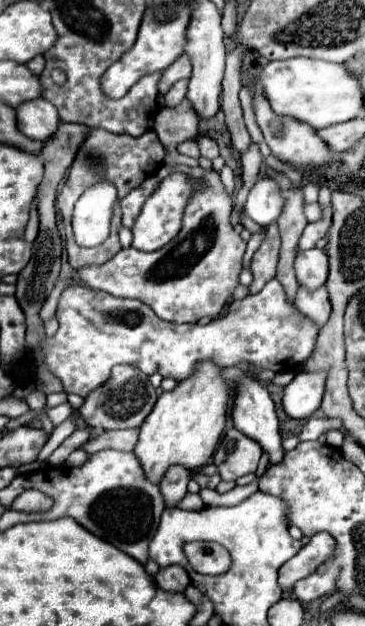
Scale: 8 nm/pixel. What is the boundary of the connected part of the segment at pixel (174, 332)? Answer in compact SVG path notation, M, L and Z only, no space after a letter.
M271 280L265 284L265 288L259 294L245 296L243 300L235 300L229 306L227 316L211 320L209 324L173 324L157 318L149 306L145 306L139 300L129 298L115 298L107 292L89 290L89 286L77 284L67 288L57 306L57 318L59 318L59 330L51 338L41 340L41 354L43 362L49 368L53 376L57 376L67 392L87 396L89 392L101 388L101 384L107 382L111 376L111 368L117 364L133 364L145 374L159 372L163 378L173 378L177 382L187 380L199 362L213 360L213 364L227 368L237 366L239 362L251 362L257 368L269 368L279 370L283 366L301 364L309 358L309 354L315 348L315 338L319 334L317 324L311 318L305 318L283 294L283 286L279 280Z

